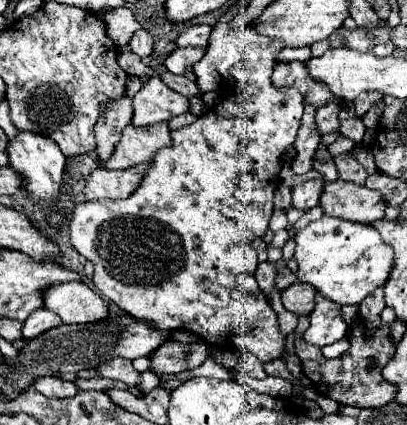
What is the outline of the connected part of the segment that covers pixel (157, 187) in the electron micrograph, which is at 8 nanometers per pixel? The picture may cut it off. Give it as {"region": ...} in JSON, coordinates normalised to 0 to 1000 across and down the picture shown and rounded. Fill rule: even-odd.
{"region":[[[582,42],[568,52],[563,75],[553,85],[553,108],[558,108],[558,127],[553,136],[538,146],[538,174],[543,174],[543,195],[555,212],[592,212],[600,226],[572,226],[558,231],[553,240],[533,245],[523,259],[509,259],[499,273],[489,273],[474,292],[425,306],[420,311],[420,344],[396,348],[381,358],[371,391],[361,395],[361,409],[351,414],[346,433],[337,438],[337,447],[307,466],[307,471],[238,471],[233,480],[224,475],[194,475],[179,489],[179,508],[170,518],[170,560],[179,584],[209,602],[219,616],[229,616],[233,626],[233,645],[229,645],[229,668],[238,678],[243,692],[253,692],[258,701],[268,701],[273,711],[283,711],[297,729],[317,734],[322,744],[342,748],[342,753],[366,753],[376,758],[386,772],[396,776],[464,776],[479,781],[489,791],[499,791],[514,809],[528,814],[548,814],[563,800],[572,805],[572,814],[582,819],[602,819],[617,833],[627,833],[641,852],[661,852],[671,842],[690,842],[695,828],[695,791],[686,786],[686,762],[681,762],[681,739],[676,729],[661,720],[651,692],[636,682],[622,645],[631,631],[631,593],[617,584],[617,560],[627,555],[646,555],[656,532],[661,532],[661,513],[671,499],[671,452],[686,433],[686,400],[690,400],[690,381],[686,372],[695,367],[700,348],[710,339],[725,334],[730,306],[735,306],[735,287],[740,287],[740,268],[744,268],[744,226],[725,212],[681,212],[671,202],[666,179],[671,172],[671,155],[676,155],[676,132],[681,122],[695,113],[695,104],[686,104],[681,94],[666,94],[656,85],[641,85],[622,71],[622,52],[607,47],[587,47]]]}

